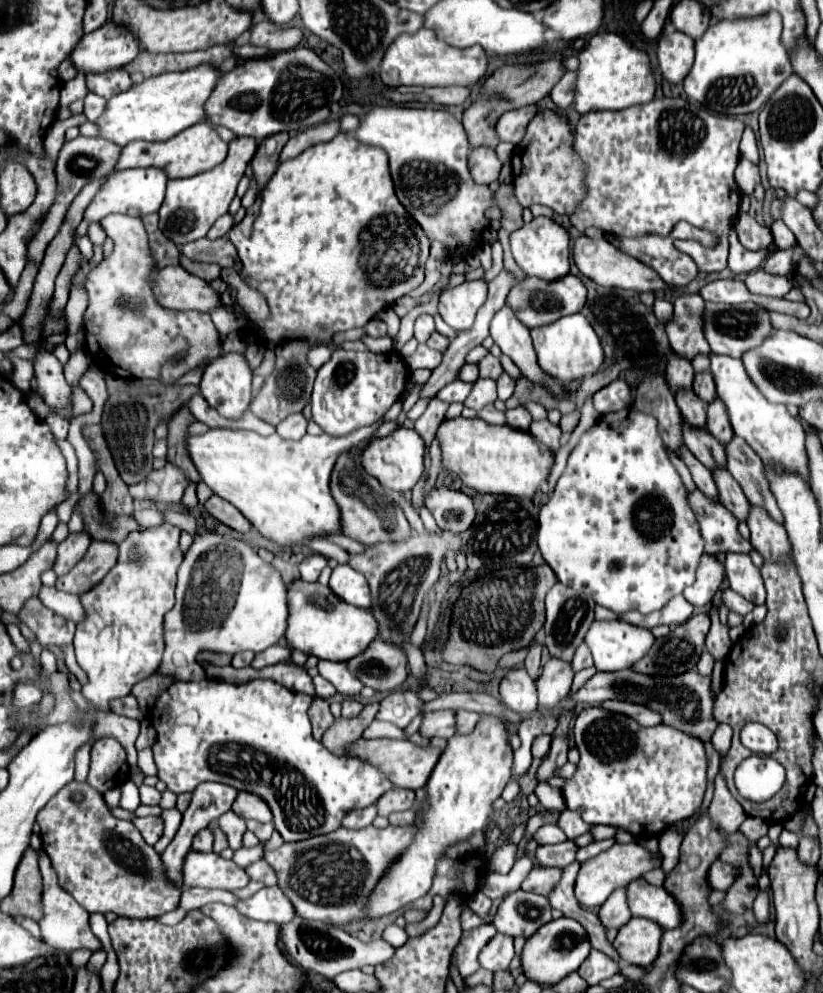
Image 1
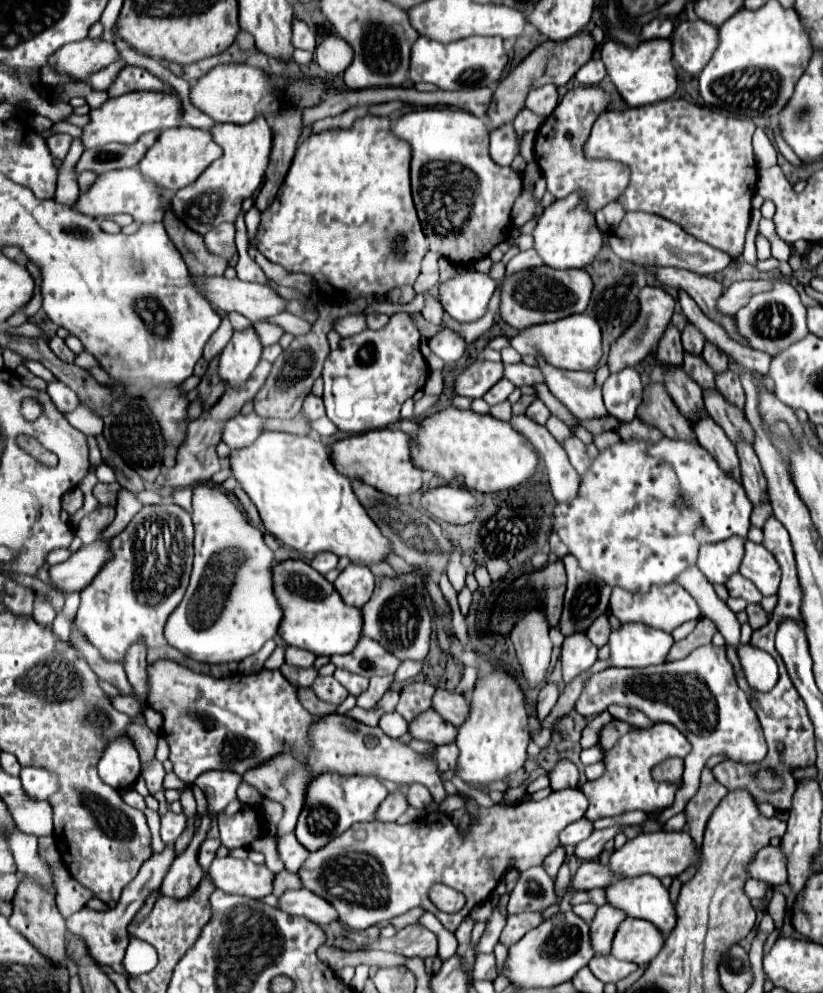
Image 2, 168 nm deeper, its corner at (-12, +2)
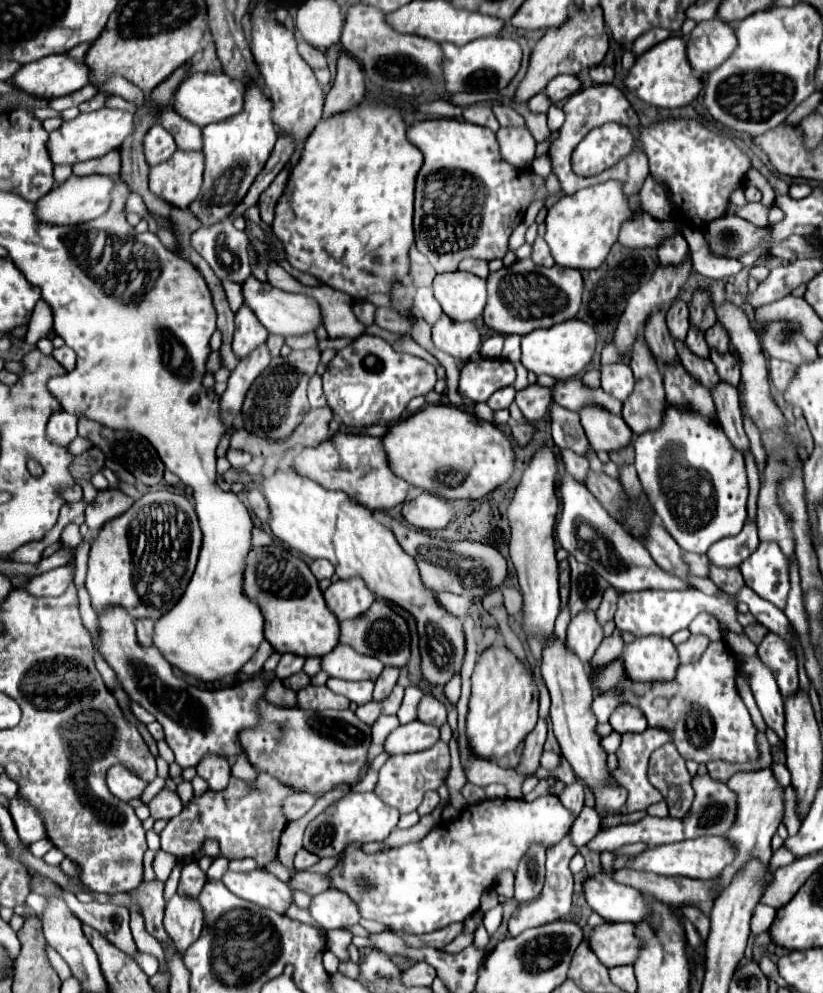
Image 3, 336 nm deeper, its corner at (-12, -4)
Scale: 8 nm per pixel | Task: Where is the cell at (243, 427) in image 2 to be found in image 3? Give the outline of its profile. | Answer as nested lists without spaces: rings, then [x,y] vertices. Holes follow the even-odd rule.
[[[228,449],[226,455],[228,455],[228,461],[232,463],[232,467],[242,467],[242,465],[250,463],[250,459],[252,459],[252,455],[248,455],[248,453],[240,451],[240,449]]]

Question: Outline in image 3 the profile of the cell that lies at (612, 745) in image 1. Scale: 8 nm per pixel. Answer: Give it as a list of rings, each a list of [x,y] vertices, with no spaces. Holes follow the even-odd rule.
[[[648,727],[644,733],[624,733],[622,735],[622,743],[620,743],[618,751],[616,751],[618,767],[616,767],[616,771],[612,773],[612,779],[610,779],[610,781],[614,781],[614,785],[618,785],[618,787],[628,791],[628,799],[626,799],[624,807],[620,809],[620,813],[632,813],[632,811],[648,809],[650,805],[664,801],[662,793],[656,791],[656,787],[648,781],[648,759],[652,755],[652,751],[656,751],[662,745],[672,743],[672,741],[674,739],[672,739],[672,735],[668,731],[652,729],[652,727]]]

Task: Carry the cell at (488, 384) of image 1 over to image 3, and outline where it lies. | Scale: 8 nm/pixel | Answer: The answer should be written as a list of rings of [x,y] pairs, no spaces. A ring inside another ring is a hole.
[[[512,385],[510,387],[502,387],[496,393],[492,393],[486,403],[490,405],[492,411],[496,411],[496,409],[508,409],[510,403],[514,401],[514,395],[516,395],[516,391],[514,391]]]

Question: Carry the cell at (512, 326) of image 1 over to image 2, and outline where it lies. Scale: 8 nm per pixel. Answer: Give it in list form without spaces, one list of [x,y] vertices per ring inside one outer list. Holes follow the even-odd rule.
[[[536,357],[536,361],[540,363],[540,371],[546,377],[550,393],[560,403],[564,403],[576,419],[584,421],[608,415],[602,403],[602,389],[596,385],[594,371],[562,371],[548,365],[542,357]]]

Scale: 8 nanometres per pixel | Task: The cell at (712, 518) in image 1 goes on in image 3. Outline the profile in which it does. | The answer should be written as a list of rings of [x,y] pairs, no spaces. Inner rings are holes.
[[[668,405],[664,423],[656,431],[642,433],[634,441],[636,449],[636,469],[640,483],[648,497],[656,501],[656,515],[660,515],[664,529],[674,537],[674,541],[692,553],[706,553],[710,545],[724,537],[738,535],[746,523],[746,499],[748,499],[748,479],[744,469],[744,459],[740,453],[728,445],[720,425],[704,421],[704,417],[694,413],[682,413],[674,405]]]

